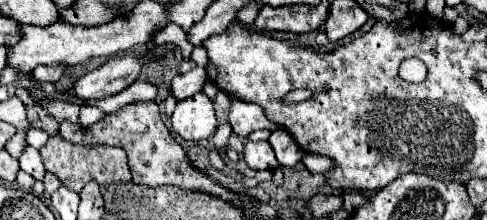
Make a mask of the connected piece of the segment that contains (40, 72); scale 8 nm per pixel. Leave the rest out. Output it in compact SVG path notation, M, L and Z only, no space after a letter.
M40 66L32 70L32 78L36 82L58 82L66 72L64 66Z

